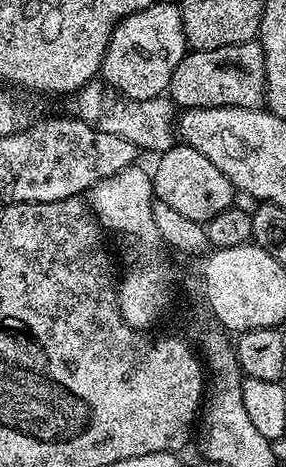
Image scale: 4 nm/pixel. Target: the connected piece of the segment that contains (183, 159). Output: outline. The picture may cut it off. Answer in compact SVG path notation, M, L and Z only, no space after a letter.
M173 145L159 156L156 171L151 172L152 190L155 198L161 203L172 206L182 217L190 217L190 221L208 223L210 217L218 217L222 209L233 206L234 188L232 182L207 157L202 157L198 149L187 145Z

